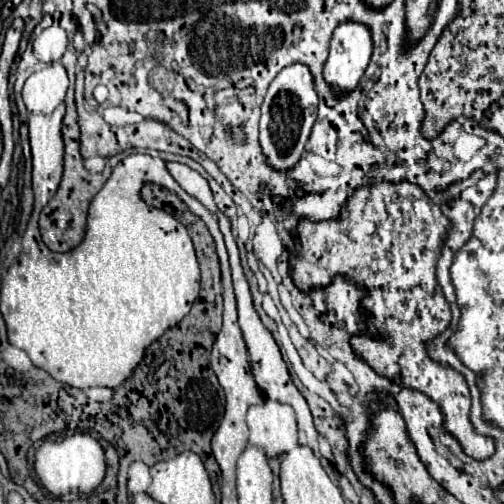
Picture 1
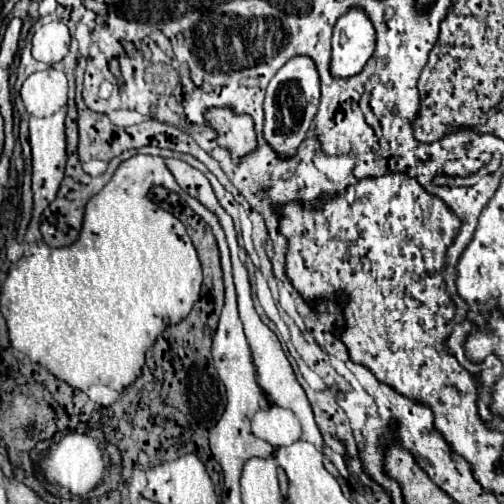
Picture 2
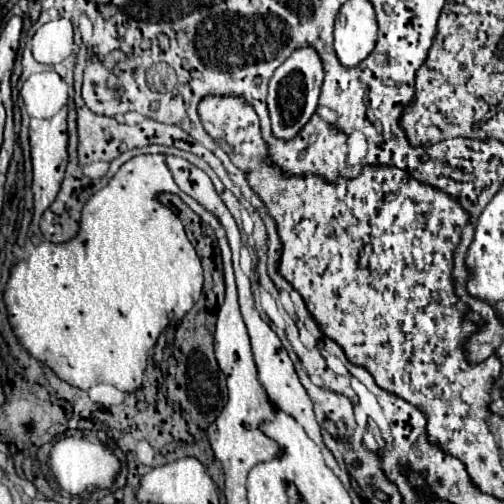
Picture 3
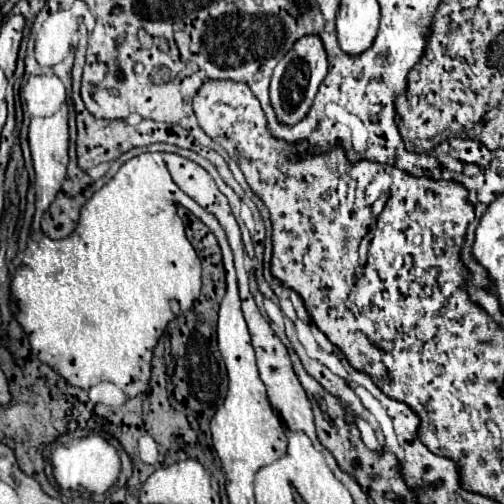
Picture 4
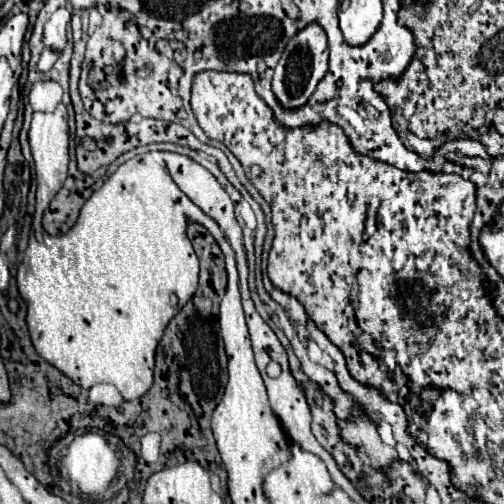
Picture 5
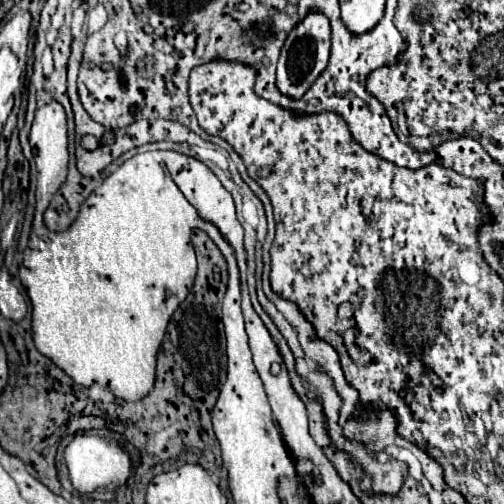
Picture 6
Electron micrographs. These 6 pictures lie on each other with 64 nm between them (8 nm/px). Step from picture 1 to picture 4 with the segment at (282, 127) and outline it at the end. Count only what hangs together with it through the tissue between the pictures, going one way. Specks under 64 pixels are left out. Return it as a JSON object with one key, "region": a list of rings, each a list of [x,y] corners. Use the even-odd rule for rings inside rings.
{"region":[[[308,34],[296,40],[296,44],[286,52],[286,56],[274,68],[274,76],[270,82],[270,102],[276,110],[278,120],[286,124],[294,124],[302,120],[308,108],[312,106],[318,86],[322,84],[326,74],[328,74],[328,58],[326,58],[324,42],[320,40],[320,36]]]}

